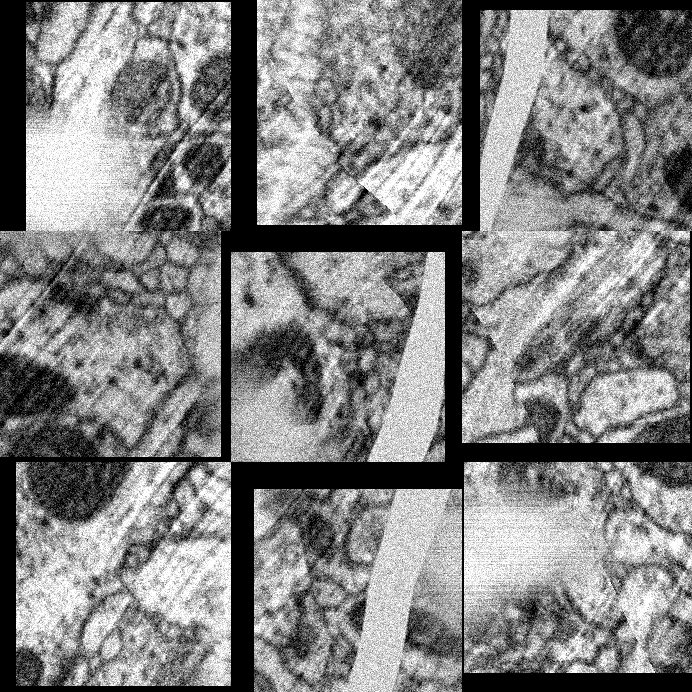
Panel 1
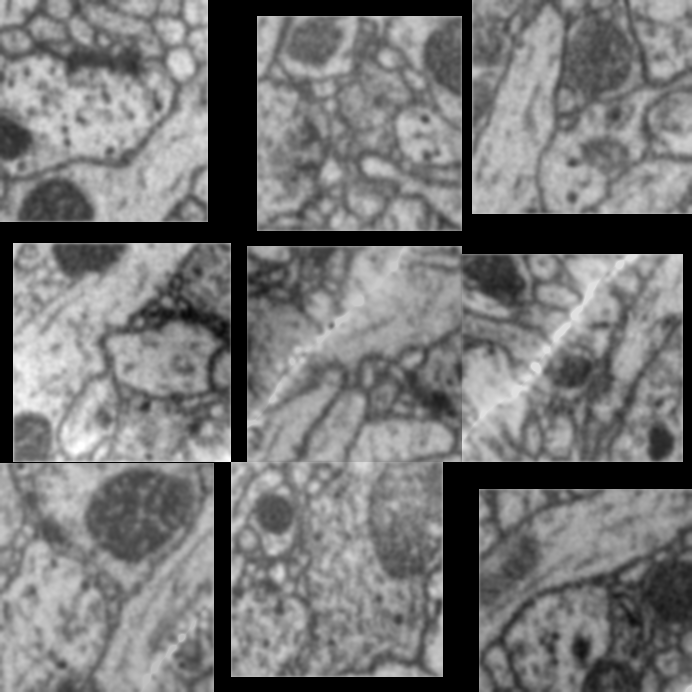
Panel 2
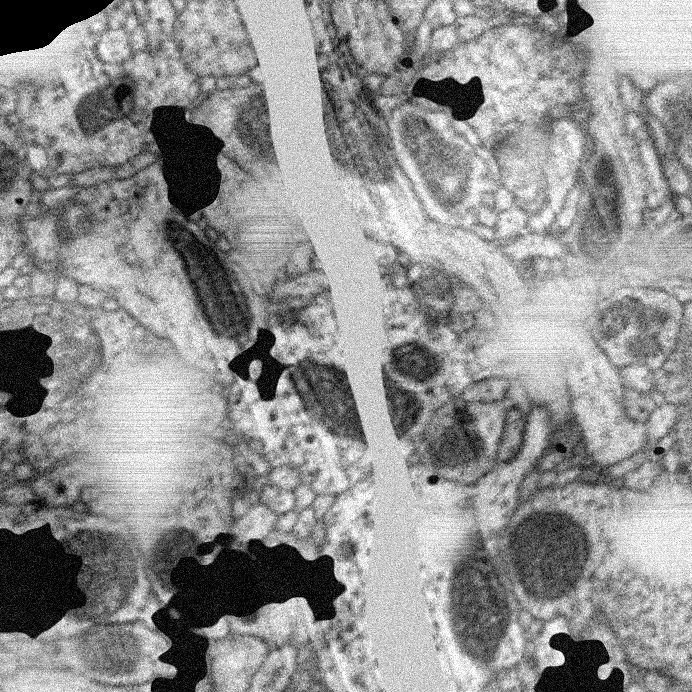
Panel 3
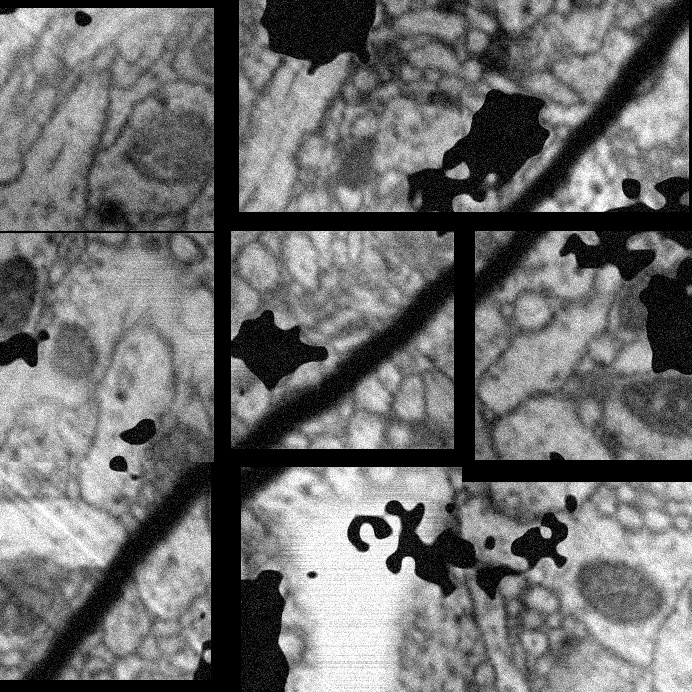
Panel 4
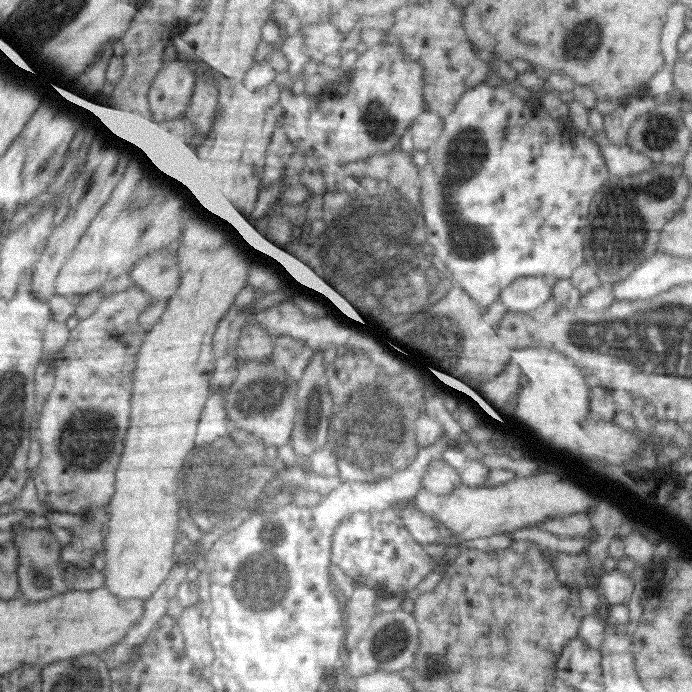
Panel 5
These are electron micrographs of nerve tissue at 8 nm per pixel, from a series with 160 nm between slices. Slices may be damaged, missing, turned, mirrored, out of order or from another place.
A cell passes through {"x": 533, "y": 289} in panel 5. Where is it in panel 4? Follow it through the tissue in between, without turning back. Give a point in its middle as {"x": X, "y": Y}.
{"x": 534, "y": 311}

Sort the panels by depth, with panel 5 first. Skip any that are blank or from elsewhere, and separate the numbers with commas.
5, 4, 2, 1, 3

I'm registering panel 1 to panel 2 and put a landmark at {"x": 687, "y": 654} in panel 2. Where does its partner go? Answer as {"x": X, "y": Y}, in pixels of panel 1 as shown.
{"x": 472, "y": 377}

